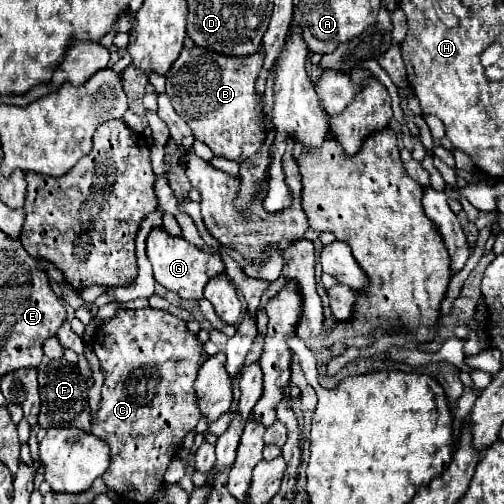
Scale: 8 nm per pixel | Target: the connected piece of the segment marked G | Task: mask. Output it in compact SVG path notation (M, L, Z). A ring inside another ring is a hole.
M155 229L147 237L147 257L153 265L153 275L159 285L167 291L177 293L181 299L195 299L203 297L205 285L215 279L217 275L225 273L225 265L219 255L207 255L183 237L169 237L163 229Z

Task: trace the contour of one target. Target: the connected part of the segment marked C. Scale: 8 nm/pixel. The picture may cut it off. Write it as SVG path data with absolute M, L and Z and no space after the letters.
M143 307L143 309L121 309L113 319L101 325L93 339L93 351L99 357L101 371L105 375L103 391L101 391L101 409L93 419L91 433L101 437L111 449L111 465L103 475L105 485L133 503L149 503L153 495L163 485L163 475L179 449L183 437L195 429L201 419L201 413L195 403L193 383L201 363L209 357L199 345L197 335L191 333L183 319Z

